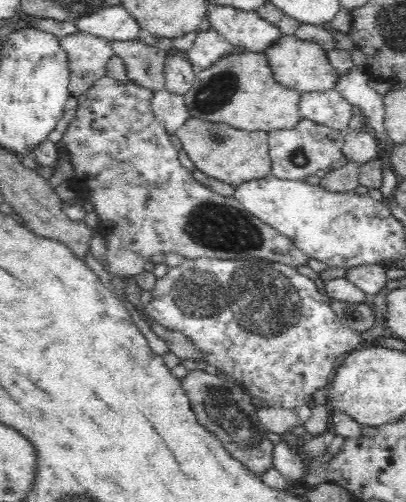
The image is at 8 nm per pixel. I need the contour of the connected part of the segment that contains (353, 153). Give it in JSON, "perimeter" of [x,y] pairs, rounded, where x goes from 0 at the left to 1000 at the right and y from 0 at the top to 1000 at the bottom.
{"perimeter":[[[857,257],[845,287],[845,311],[857,321],[872,321],[889,329],[931,313],[931,281],[921,263],[897,257]]]}

